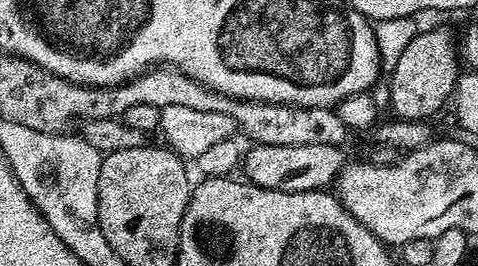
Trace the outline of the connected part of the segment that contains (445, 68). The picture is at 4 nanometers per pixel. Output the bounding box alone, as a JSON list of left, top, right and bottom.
[390,28,462,121]

